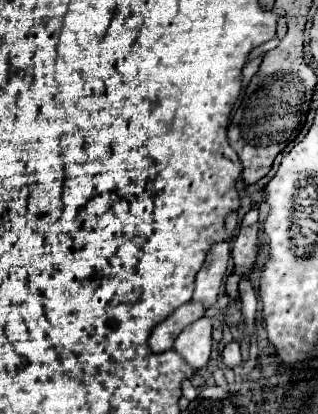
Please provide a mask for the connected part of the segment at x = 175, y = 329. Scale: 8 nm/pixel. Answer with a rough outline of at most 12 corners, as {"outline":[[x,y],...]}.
{"outline":[[197,301],[181,305],[153,329],[151,351],[171,349],[187,325],[207,307]]}

